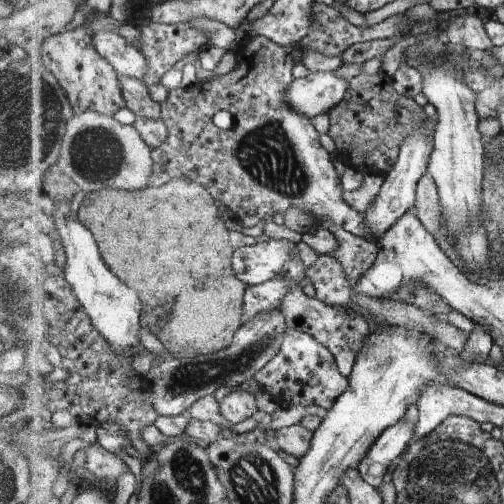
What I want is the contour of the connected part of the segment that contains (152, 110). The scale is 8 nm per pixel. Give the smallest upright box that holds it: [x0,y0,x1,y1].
[119,74,162,120]

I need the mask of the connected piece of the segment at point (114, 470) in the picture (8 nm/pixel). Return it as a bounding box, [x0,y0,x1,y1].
[85,443,130,478]

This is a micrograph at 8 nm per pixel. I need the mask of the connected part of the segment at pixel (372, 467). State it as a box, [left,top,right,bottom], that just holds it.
[358,420,416,489]

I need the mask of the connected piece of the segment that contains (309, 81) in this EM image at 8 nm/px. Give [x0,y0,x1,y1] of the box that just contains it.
[287,72,350,120]

